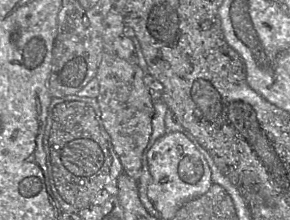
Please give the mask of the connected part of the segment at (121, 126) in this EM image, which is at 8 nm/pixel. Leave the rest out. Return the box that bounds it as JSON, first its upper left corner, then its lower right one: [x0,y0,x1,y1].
[96,53,153,181]

